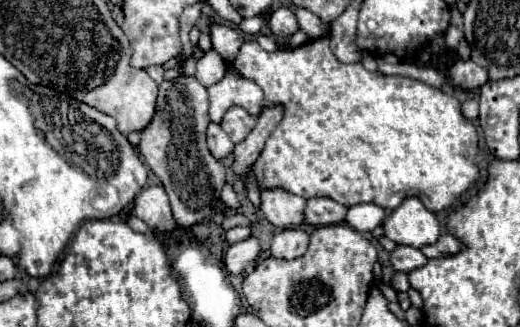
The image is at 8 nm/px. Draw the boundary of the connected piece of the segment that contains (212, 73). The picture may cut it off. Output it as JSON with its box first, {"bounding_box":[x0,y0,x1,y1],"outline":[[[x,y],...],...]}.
{"bounding_box":[196,51,226,87],"outline":[[[206,51],[206,55],[196,65],[196,79],[204,87],[210,87],[210,85],[218,83],[218,79],[222,79],[224,69],[226,67],[224,67],[222,57],[216,51]]]}

